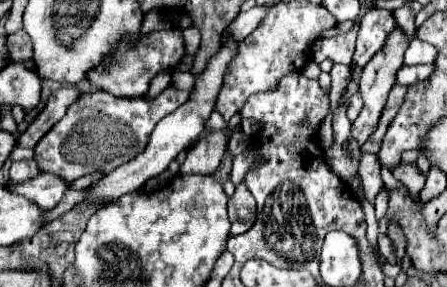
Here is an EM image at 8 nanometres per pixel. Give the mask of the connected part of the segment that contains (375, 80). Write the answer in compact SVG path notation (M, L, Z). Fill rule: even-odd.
M396 29L390 37L388 37L388 45L376 53L376 57L372 57L372 61L362 69L362 77L360 77L360 93L364 97L364 109L362 113L358 115L358 119L352 123L352 135L354 139L358 141L358 145L364 145L370 135L376 131L378 127L378 121L380 121L380 115L382 115L382 109L386 105L386 97L390 93L390 87L396 83L396 73L398 69L402 67L402 57L404 57L404 51L408 47L408 41L406 41L406 35Z

